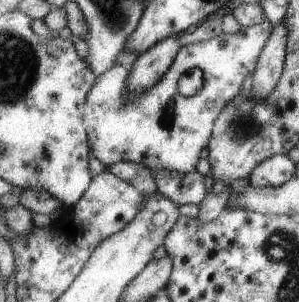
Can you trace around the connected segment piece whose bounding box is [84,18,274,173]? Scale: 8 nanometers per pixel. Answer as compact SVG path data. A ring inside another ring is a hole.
M266 18L261 24L243 27L235 34L224 32L208 41L182 45L165 76L133 100L127 96L130 67L115 65L99 75L84 107L93 156L107 168L121 161L133 161L155 172L195 171L203 150L211 142L213 124L223 108L241 92L247 76L256 71L263 48L273 34L273 26ZM193 68L203 70L203 88L193 96L183 96L179 92L179 80Z

